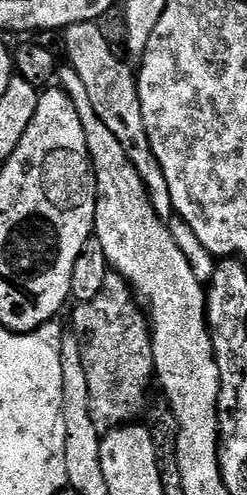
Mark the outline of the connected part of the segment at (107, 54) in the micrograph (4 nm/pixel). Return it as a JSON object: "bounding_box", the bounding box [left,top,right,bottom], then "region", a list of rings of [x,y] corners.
{"bounding_box":[63,21,174,220],"region":[[[96,21],[80,22],[66,26],[63,31],[65,37],[65,54],[68,65],[72,66],[75,72],[79,72],[79,80],[91,96],[91,105],[95,107],[95,113],[119,144],[123,144],[123,152],[131,160],[139,176],[145,185],[145,191],[149,194],[151,204],[155,212],[163,220],[174,217],[173,205],[171,204],[171,192],[167,188],[167,179],[163,176],[163,168],[159,168],[159,160],[151,152],[151,144],[147,140],[147,128],[143,128],[143,112],[137,95],[137,80],[134,71],[129,71],[128,66],[117,59],[115,51],[109,47],[105,34],[100,30]]]}

